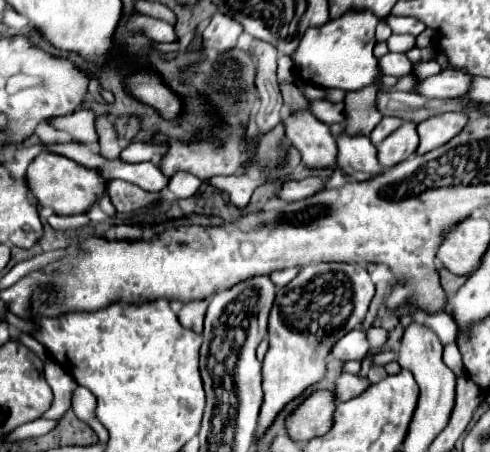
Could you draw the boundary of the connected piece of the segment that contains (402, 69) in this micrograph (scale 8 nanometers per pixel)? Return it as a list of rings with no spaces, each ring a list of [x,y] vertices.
[[[388,52],[382,58],[378,58],[378,66],[380,66],[382,74],[392,74],[392,76],[400,78],[400,76],[404,76],[404,74],[410,72],[412,62],[406,58],[406,54]]]

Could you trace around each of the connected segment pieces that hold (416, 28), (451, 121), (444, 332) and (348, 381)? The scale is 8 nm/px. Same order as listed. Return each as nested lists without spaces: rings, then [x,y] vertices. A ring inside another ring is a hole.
[[[390,14],[386,18],[386,24],[390,26],[392,34],[412,34],[412,36],[418,36],[420,32],[424,32],[426,24],[416,20],[416,18],[408,18],[408,16],[394,16]]]
[[[454,112],[432,116],[424,122],[420,122],[416,126],[418,136],[420,136],[420,146],[418,146],[416,154],[424,154],[438,146],[444,146],[456,134],[460,134],[460,130],[466,126],[466,122],[468,122],[468,118],[464,114],[454,114]]]
[[[446,312],[428,314],[428,316],[422,318],[422,322],[438,334],[438,338],[442,340],[442,344],[448,344],[448,342],[454,342],[456,340],[456,334],[458,334],[456,322]]]
[[[342,374],[338,380],[336,380],[336,398],[338,402],[346,402],[346,400],[352,400],[356,396],[360,396],[366,388],[370,386],[370,380],[366,376],[360,376],[360,374]]]

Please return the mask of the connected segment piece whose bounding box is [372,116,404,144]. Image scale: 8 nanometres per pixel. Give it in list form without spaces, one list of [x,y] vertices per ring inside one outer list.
[[[382,118],[380,120],[380,124],[374,128],[374,132],[372,132],[372,142],[374,144],[380,144],[384,138],[388,138],[394,130],[398,130],[400,128],[400,124],[404,124],[404,120],[400,120],[400,118]]]

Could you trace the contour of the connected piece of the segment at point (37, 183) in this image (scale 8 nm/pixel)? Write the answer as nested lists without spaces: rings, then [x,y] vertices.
[[[42,150],[34,162],[28,166],[26,172],[28,184],[40,206],[52,208],[58,216],[74,216],[74,214],[88,214],[102,198],[104,192],[104,178],[90,168],[84,168],[70,158],[60,158],[58,154],[50,154]]]

